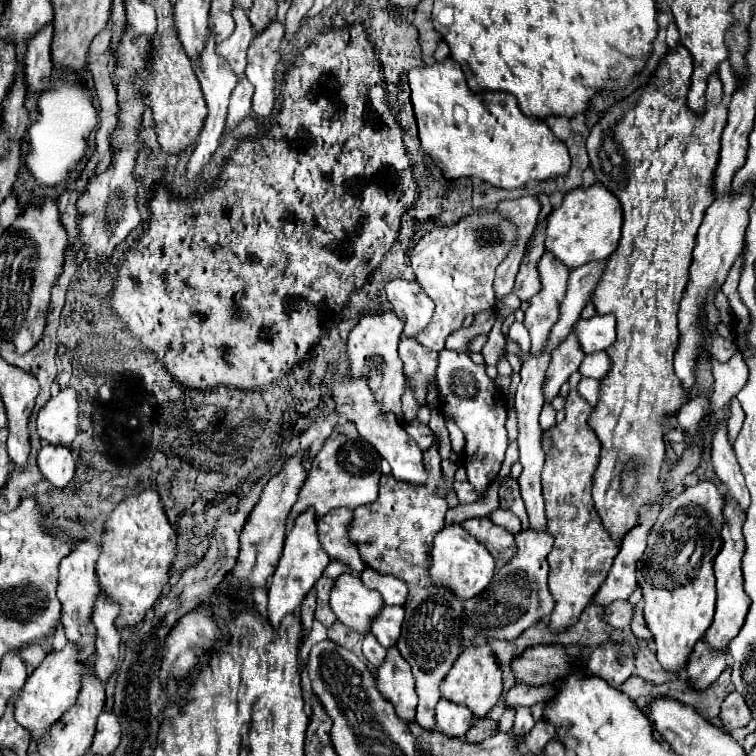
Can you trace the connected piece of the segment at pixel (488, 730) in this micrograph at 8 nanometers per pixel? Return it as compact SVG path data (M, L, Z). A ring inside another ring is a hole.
M478 720L468 732L466 732L466 736L464 736L464 740L468 742L468 744L474 744L474 742L482 742L482 740L486 740L488 736L494 736L496 734L496 722L492 722L492 720Z

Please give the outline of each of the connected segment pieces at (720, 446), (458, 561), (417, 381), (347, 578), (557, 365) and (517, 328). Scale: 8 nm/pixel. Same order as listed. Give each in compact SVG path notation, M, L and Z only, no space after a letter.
M720 422L712 440L712 466L720 482L726 486L728 496L738 502L738 506L746 512L750 504L748 488L744 486L744 476L740 474L740 466L736 466L736 456L732 454L732 444L726 436L726 422Z
M450 524L444 530L440 530L440 534L436 534L436 538L434 538L432 562L430 562L428 572L436 586L450 590L460 600L468 600L468 598L474 598L476 594L480 594L488 586L488 582L492 582L494 558L462 526Z
M402 338L400 340L400 358L404 362L404 374L410 382L414 396L420 406L426 404L428 384L434 380L434 370L438 362L438 352L424 350L416 340Z
M342 574L336 578L330 592L330 608L336 618L360 634L370 632L372 620L384 608L384 602L376 590L368 590L358 576Z
M572 332L564 340L564 344L560 344L552 352L552 360L550 360L550 366L546 370L546 380L542 386L544 404L552 402L552 398L558 394L560 386L568 380L568 376L578 370L582 358L584 358L584 352L580 350L580 344L576 342L576 334Z
M514 322L508 330L508 336L520 344L524 356L530 354L530 336L528 336L528 330L522 326L522 322Z

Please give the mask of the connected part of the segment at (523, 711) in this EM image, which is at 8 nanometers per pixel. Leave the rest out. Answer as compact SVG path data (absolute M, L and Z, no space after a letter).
M516 708L516 720L514 720L514 732L520 736L528 732L534 726L532 710L530 708Z

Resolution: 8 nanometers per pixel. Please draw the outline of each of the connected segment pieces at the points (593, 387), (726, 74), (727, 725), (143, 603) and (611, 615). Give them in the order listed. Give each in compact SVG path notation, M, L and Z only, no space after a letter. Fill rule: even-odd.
M582 378L580 384L578 384L578 394L580 394L590 406L596 406L596 402L598 402L598 388L600 388L598 380L594 380L594 378Z
M728 60L720 64L718 76L720 76L720 82L722 82L724 98L728 100L728 98L730 98L730 94L732 94L732 92L736 90L736 86L738 86L738 84L734 84L734 82L738 82L738 78L736 78L736 74L734 74L734 70L732 70L732 66L730 66L730 62L728 62Z
M732 692L726 696L726 700L722 702L722 710L720 710L720 720L722 720L722 728L724 732L730 732L734 728L744 728L748 726L748 722L752 720L752 714L744 702L744 698L738 692Z
M144 490L136 496L126 496L104 522L100 542L100 556L96 562L96 576L102 594L110 602L120 604L116 628L136 626L144 620L146 610L160 598L162 588L168 584L170 564L176 558L176 532L168 524L164 506L156 490Z
M616 600L604 608L604 618L612 628L630 628L634 614L634 604L628 600Z

